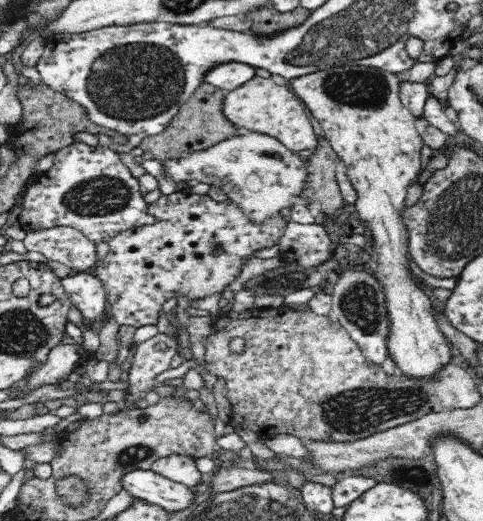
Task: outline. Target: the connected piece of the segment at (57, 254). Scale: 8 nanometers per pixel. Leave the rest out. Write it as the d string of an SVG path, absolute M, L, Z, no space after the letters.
M68 226L28 231L23 241L28 252L38 252L50 261L64 263L73 273L91 272L100 260L96 244Z

